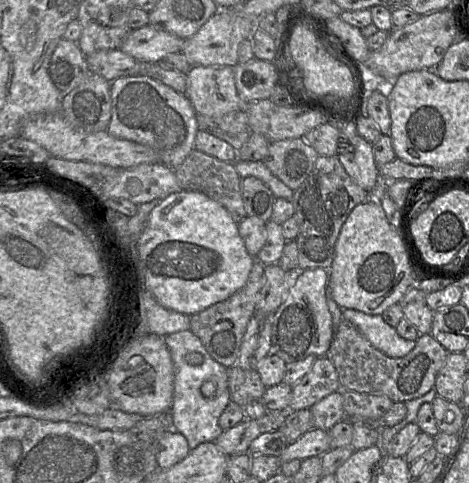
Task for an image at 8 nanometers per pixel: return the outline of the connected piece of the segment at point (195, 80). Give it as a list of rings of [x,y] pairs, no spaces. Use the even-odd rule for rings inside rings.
[[[192,66],[185,94],[198,115],[222,116],[245,106],[236,89],[234,67]]]

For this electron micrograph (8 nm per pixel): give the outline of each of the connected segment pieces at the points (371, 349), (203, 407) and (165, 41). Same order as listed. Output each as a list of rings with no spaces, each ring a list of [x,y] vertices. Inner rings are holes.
[[[342,319],[335,330],[326,356],[333,363],[342,391],[387,396],[393,402],[406,402],[434,388],[448,352],[430,333],[420,334],[415,347],[404,357],[391,358],[375,348],[350,322]]]
[[[191,330],[169,334],[165,342],[174,366],[174,392],[170,408],[174,430],[187,439],[190,450],[204,442],[215,442],[223,432],[219,418],[230,402],[227,368],[209,355],[201,340]],[[207,380],[216,383],[217,398],[207,399],[202,395],[200,389]]]
[[[146,25],[131,30],[119,49],[141,62],[159,63],[172,53],[181,52],[185,40],[158,27]]]

